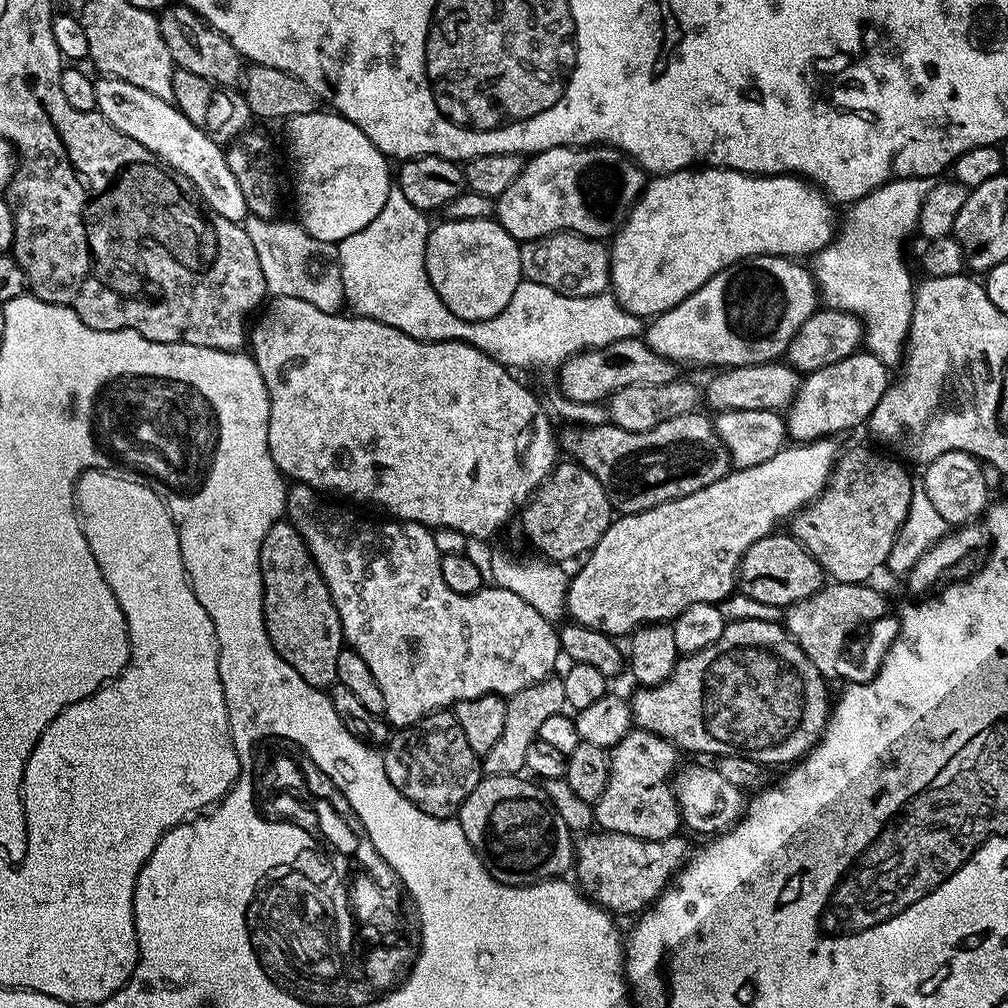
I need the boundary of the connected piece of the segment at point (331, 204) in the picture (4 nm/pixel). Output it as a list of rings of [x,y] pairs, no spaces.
[[[335,110],[298,114],[287,121],[286,128],[288,152],[296,167],[295,219],[300,227],[322,242],[339,245],[350,234],[370,226],[394,188],[393,173],[388,173],[389,157],[382,155],[354,122]]]

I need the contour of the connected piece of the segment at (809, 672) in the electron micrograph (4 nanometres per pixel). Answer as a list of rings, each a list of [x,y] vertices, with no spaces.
[[[733,620],[725,623],[722,634],[713,644],[697,652],[681,655],[677,659],[676,669],[670,674],[670,678],[666,678],[666,682],[640,686],[635,689],[637,692],[630,696],[632,722],[635,727],[645,728],[647,732],[653,732],[666,738],[671,744],[675,744],[677,749],[683,750],[685,753],[687,753],[686,751],[705,752],[709,758],[741,756],[742,758],[750,758],[759,764],[791,766],[797,760],[803,760],[806,753],[817,744],[824,734],[824,727],[827,726],[830,715],[828,688],[830,688],[829,681],[825,680],[818,670],[818,666],[814,666],[814,662],[810,662],[810,658],[806,658],[802,646],[798,646],[798,642],[794,642],[794,638],[786,631],[783,623],[775,620]]]

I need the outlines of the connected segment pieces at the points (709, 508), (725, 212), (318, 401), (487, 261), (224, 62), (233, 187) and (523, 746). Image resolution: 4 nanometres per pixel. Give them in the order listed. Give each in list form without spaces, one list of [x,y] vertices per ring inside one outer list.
[[[832,438],[823,440],[814,440],[811,442],[796,442],[791,446],[786,446],[778,454],[774,454],[774,458],[766,458],[766,462],[762,462],[758,466],[750,466],[749,468],[738,468],[729,471],[728,475],[723,476],[718,482],[714,482],[710,486],[706,486],[702,490],[698,490],[694,494],[686,494],[686,498],[678,498],[670,502],[662,502],[662,506],[654,506],[650,510],[642,510],[641,512],[629,512],[620,514],[612,521],[612,525],[606,530],[606,534],[602,534],[602,538],[592,547],[591,552],[587,553],[584,565],[573,575],[568,582],[568,602],[566,612],[575,623],[593,628],[599,632],[604,632],[607,636],[613,638],[627,637],[638,628],[643,628],[645,624],[663,624],[676,619],[678,614],[682,614],[682,610],[686,610],[686,606],[694,606],[694,602],[710,602],[711,604],[719,604],[721,600],[733,595],[734,589],[738,584],[738,569],[740,559],[746,554],[746,550],[750,550],[750,546],[754,546],[754,542],[758,542],[758,538],[766,538],[773,535],[777,531],[776,528],[780,523],[791,521],[792,517],[806,507],[811,500],[817,500],[820,493],[828,485],[828,480],[832,476],[832,470],[836,466],[838,459],[837,441]]]
[[[700,166],[695,170],[682,172],[665,172],[645,183],[644,193],[640,195],[636,205],[629,212],[628,219],[624,221],[624,225],[611,241],[611,291],[614,293],[617,302],[627,312],[633,312],[635,316],[641,318],[655,318],[660,313],[678,306],[678,302],[690,298],[690,294],[698,291],[706,282],[710,282],[710,278],[714,278],[714,274],[725,272],[729,266],[737,264],[740,260],[748,260],[752,256],[787,256],[789,258],[804,258],[800,256],[805,256],[805,258],[808,258],[817,252],[821,252],[823,248],[832,243],[838,231],[838,216],[836,220],[835,210],[837,211],[833,201],[829,200],[819,188],[813,186],[809,181],[791,174],[758,176],[747,172],[731,172],[728,168],[710,168],[707,166]]]
[[[272,296],[251,325],[250,356],[256,361],[262,374],[262,382],[266,386],[270,402],[268,445],[270,458],[274,458],[274,466],[289,481],[315,488],[321,494],[337,492],[348,500],[373,504],[374,507],[388,512],[384,514],[399,521],[409,520],[433,530],[458,530],[463,536],[477,536],[480,540],[494,535],[515,512],[517,515],[523,509],[540,487],[540,483],[552,473],[558,463],[558,432],[557,429],[552,429],[552,420],[548,417],[547,410],[540,405],[539,398],[522,381],[515,380],[512,377],[515,375],[504,365],[466,342],[443,340],[431,344],[429,340],[415,340],[410,338],[410,334],[402,334],[402,330],[394,330],[394,326],[374,322],[365,316],[344,315],[322,310],[302,298]]]
[[[445,219],[431,229],[426,242],[426,266],[430,282],[446,302],[451,312],[462,320],[485,320],[494,318],[506,310],[506,302],[514,298],[514,290],[520,285],[520,244],[495,219],[490,220],[450,220]]]
[[[180,2],[165,8],[158,17],[162,37],[170,50],[170,58],[173,59],[176,68],[190,70],[190,74],[201,75],[202,78],[227,88],[241,83],[246,71],[245,61],[240,51],[221,32],[209,28],[195,12],[191,12]]]
[[[114,77],[97,79],[95,86],[95,111],[104,115],[110,126],[122,130],[126,138],[134,138],[134,142],[146,146],[146,150],[150,150],[166,166],[190,178],[200,199],[222,214],[222,218],[230,218],[230,222],[240,224],[249,215],[246,197],[242,194],[242,186],[238,186],[238,178],[234,178],[230,171],[225,149],[206,138],[206,134],[202,134],[202,130],[198,130],[186,114],[176,109],[173,101],[155,97],[147,90]]]
[[[549,678],[540,684],[531,684],[521,692],[507,697],[506,722],[502,725],[502,735],[489,752],[483,753],[484,776],[515,776],[525,771],[526,750],[530,742],[534,742],[542,730],[542,722],[546,718],[554,718],[554,714],[564,712],[564,681],[560,678]]]

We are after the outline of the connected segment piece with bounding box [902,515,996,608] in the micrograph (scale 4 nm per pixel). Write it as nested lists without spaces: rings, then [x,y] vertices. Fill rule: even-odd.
[[[983,516],[979,520],[957,527],[943,536],[937,544],[906,574],[910,598],[903,601],[903,608],[924,608],[924,604],[932,604],[932,600],[944,600],[944,592],[948,588],[956,588],[956,584],[968,584],[972,576],[980,576],[984,568],[988,568],[988,560],[992,560],[992,552],[996,552],[996,540],[988,536],[988,519]],[[964,529],[968,536],[980,536],[980,540],[972,540],[968,544],[968,536],[964,536]]]

